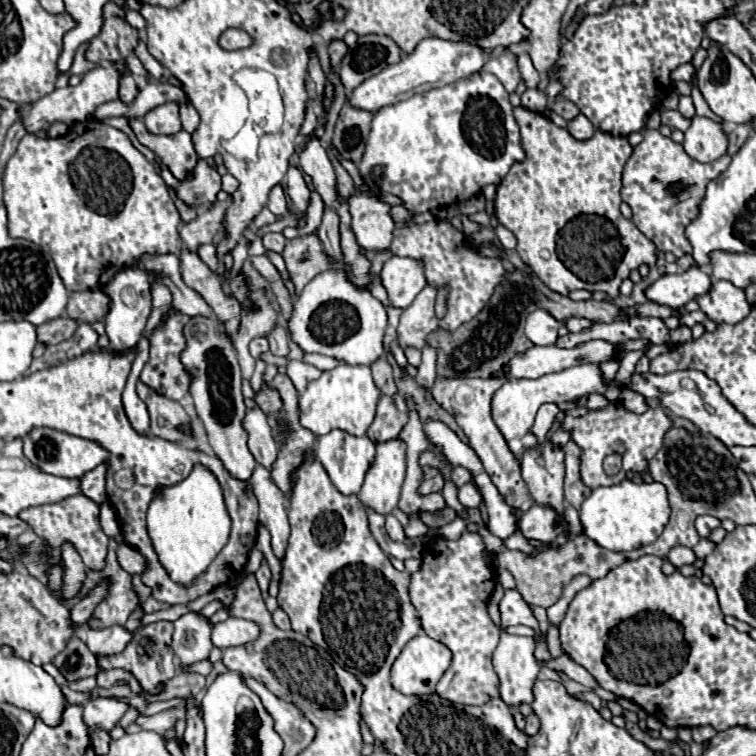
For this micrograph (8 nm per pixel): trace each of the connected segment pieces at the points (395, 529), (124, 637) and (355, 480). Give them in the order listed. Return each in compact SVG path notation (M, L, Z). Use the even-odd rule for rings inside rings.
M392 514L386 516L386 532L388 532L388 536L390 536L394 542L402 542L402 540L406 538L402 524L400 524Z
M88 626L86 632L86 644L92 650L92 654L96 656L112 656L112 654L120 654L128 642L130 642L132 634L128 630L124 630L122 626L112 626L112 628L93 629Z
M330 430L328 434L318 438L316 444L316 460L324 466L328 472L332 484L342 492L342 494L358 494L360 486L364 482L364 474L374 458L374 442L364 434L364 436L352 436L344 430Z

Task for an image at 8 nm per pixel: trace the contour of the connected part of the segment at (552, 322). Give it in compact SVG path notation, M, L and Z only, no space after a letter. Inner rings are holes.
M534 310L526 320L526 336L536 346L550 346L558 340L560 322L546 310Z

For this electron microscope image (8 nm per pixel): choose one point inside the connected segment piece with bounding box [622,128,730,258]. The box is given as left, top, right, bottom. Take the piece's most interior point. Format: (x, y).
(664, 187)

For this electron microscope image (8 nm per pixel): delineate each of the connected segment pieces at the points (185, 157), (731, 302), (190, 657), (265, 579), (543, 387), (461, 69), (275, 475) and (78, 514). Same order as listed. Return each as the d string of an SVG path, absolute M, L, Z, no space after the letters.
M132 118L130 126L136 132L140 144L150 148L162 160L162 164L172 172L176 180L186 182L188 172L192 172L198 162L198 154L192 146L190 134L186 130L180 130L178 134L170 134L170 136L156 136L150 134L144 122L140 122L138 118Z
M716 280L712 290L698 298L700 310L714 322L738 324L750 314L750 302L744 296L742 288L736 288L728 280Z
M198 612L182 614L174 622L174 636L172 636L172 650L178 656L182 666L196 664L208 658L210 650L214 648L210 640L210 620Z
M266 558L262 560L260 568L256 570L256 578L258 578L260 590L262 590L264 594L268 594L268 582L270 582L270 568L268 568L268 562L266 562Z
M580 364L580 366L572 366L564 372L558 374L546 374L542 378L536 380L518 380L518 378L510 378L496 394L492 400L492 418L496 422L496 426L500 428L500 432L504 434L508 448L514 456L520 456L522 452L526 452L528 448L536 446L536 436L530 432L534 416L538 412L538 408L544 402L570 402L588 394L604 394L608 386L618 386L616 380L606 382L602 378L600 366L596 364Z
M430 36L430 38L424 38L414 48L412 54L402 56L402 60L398 64L386 66L380 74L364 80L356 90L352 90L348 94L348 100L356 108L376 112L382 106L406 100L414 94L428 92L432 88L440 88L440 86L452 84L456 80L468 78L472 74L480 72L484 62L486 62L486 52L480 46L474 46L470 42L452 42L452 40L442 40L442 38Z
M276 374L276 378L272 382L268 382L268 384L282 398L280 424L284 426L284 430L280 430L278 424L272 424L272 434L274 434L274 440L278 444L278 458L274 460L274 464L270 468L270 478L278 486L278 490L284 494L284 498L290 498L292 496L292 486L294 486L292 474L304 464L306 458L314 458L314 444L316 444L318 436L314 432L310 432L308 428L300 426L300 420L298 420L298 390L294 388L292 380L288 378L288 374Z
M76 494L72 498L64 498L64 502L56 502L56 504L46 504L46 506L36 506L36 508L28 508L20 512L20 518L24 518L30 528L44 538L52 548L52 570L50 570L50 588L60 588L60 578L62 578L62 568L58 566L60 560L60 546L64 542L72 542L78 550L78 554L82 556L84 564L92 570L102 570L104 568L104 560L106 560L106 548L108 548L108 536L102 532L100 522L98 522L98 514L100 508L94 500L86 498L84 494Z

